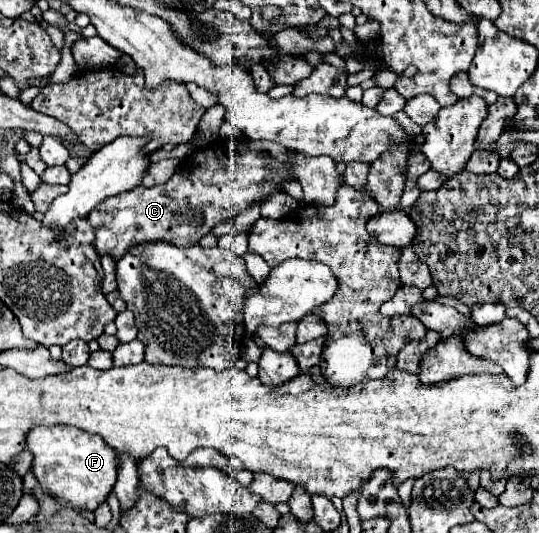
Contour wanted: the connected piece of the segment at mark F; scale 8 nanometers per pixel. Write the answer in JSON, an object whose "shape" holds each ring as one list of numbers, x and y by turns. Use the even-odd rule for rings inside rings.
{"shape":[[38,426,28,434,28,448,34,454,32,472,42,490,58,502,94,512,108,500,116,484,116,450,100,436,86,434,74,426]]}

